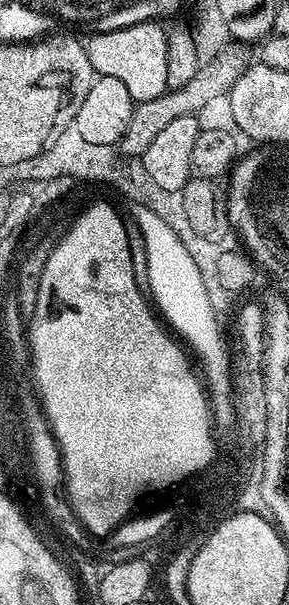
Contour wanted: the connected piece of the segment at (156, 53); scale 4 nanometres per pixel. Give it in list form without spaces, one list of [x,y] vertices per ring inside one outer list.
[[[155,20],[122,25],[121,29],[108,29],[105,33],[93,32],[93,37],[87,38],[92,68],[99,76],[126,83],[133,102],[158,99],[168,89],[168,33]]]

